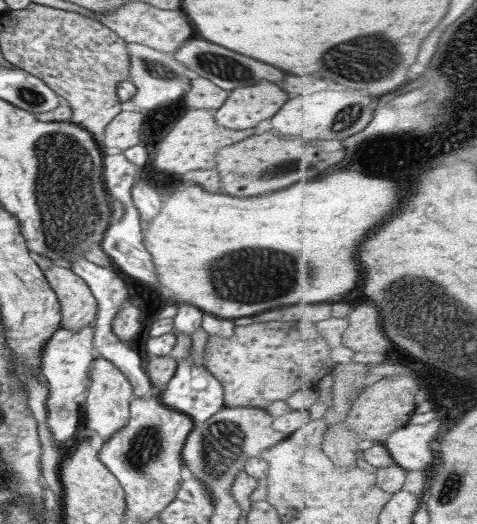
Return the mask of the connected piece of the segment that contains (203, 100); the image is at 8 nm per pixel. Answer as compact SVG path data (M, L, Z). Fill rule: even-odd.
M197 77L191 81L188 91L183 93L182 101L190 109L218 109L226 95L226 90L220 89L210 80Z

